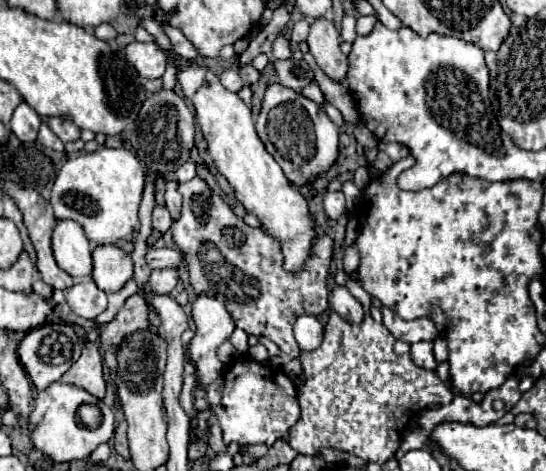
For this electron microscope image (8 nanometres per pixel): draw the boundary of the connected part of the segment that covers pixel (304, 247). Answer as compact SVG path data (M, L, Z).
M180 67L178 81L182 83L184 95L196 109L196 121L204 133L214 165L228 179L236 199L246 207L246 211L260 219L262 231L280 243L284 269L288 273L300 273L306 267L306 259L312 255L312 247L318 239L316 219L302 193L290 185L280 165L258 139L250 107L244 105L236 93L228 93L220 85L220 79L206 67Z

